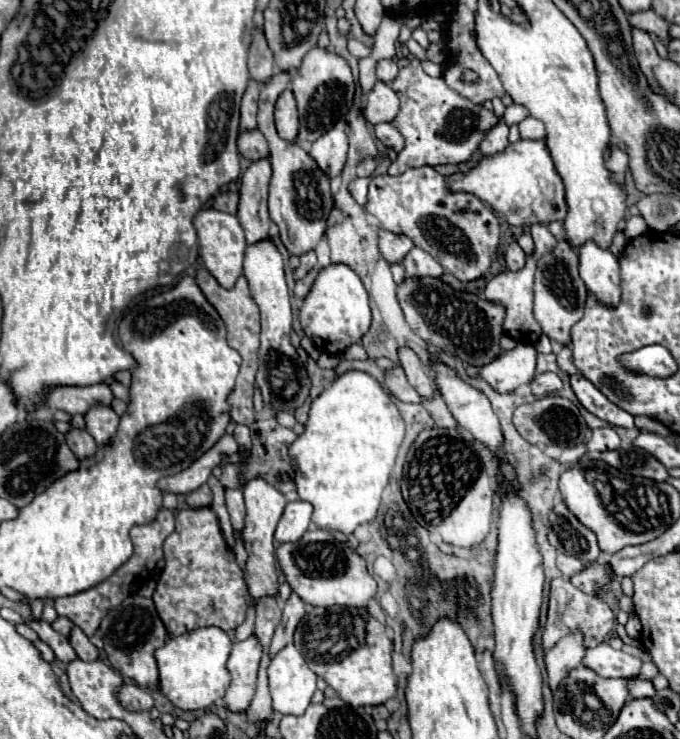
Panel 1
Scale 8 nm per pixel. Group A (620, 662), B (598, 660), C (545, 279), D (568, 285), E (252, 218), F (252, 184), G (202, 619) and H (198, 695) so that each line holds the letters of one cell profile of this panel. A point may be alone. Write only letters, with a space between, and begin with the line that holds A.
A B
C D
E F
G
H

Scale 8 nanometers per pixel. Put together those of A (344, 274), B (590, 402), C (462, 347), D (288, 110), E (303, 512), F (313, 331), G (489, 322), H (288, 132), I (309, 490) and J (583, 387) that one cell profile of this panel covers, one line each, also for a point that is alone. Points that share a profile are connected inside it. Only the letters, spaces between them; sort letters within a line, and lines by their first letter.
A F
B J
C G
D H
E
I

